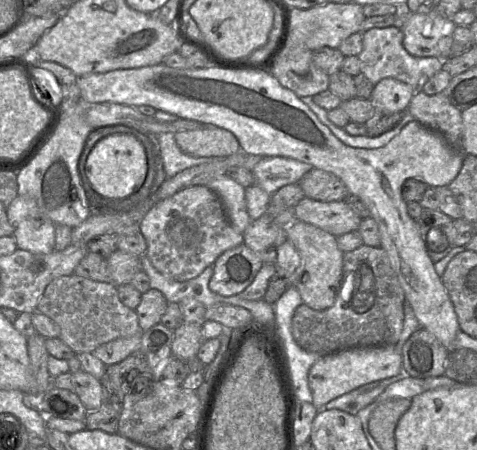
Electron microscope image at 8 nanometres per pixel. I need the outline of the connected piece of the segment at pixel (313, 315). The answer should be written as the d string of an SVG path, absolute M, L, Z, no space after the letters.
M361 245L344 253L343 274L334 304L325 310L314 310L302 303L292 319L292 333L298 345L304 350L321 356L361 346L382 346L398 343L404 322L405 293L391 267L389 258L382 247Z

